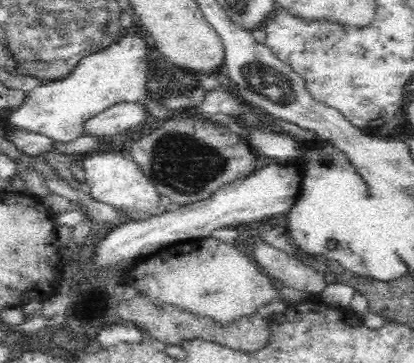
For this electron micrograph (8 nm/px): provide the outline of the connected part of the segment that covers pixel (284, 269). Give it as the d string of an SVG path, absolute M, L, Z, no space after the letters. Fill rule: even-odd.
M266 241L258 242L254 246L254 252L250 252L250 248L247 251L265 274L274 280L281 280L285 287L313 296L322 293L328 286L322 272L318 272L312 269L308 263L272 247Z

